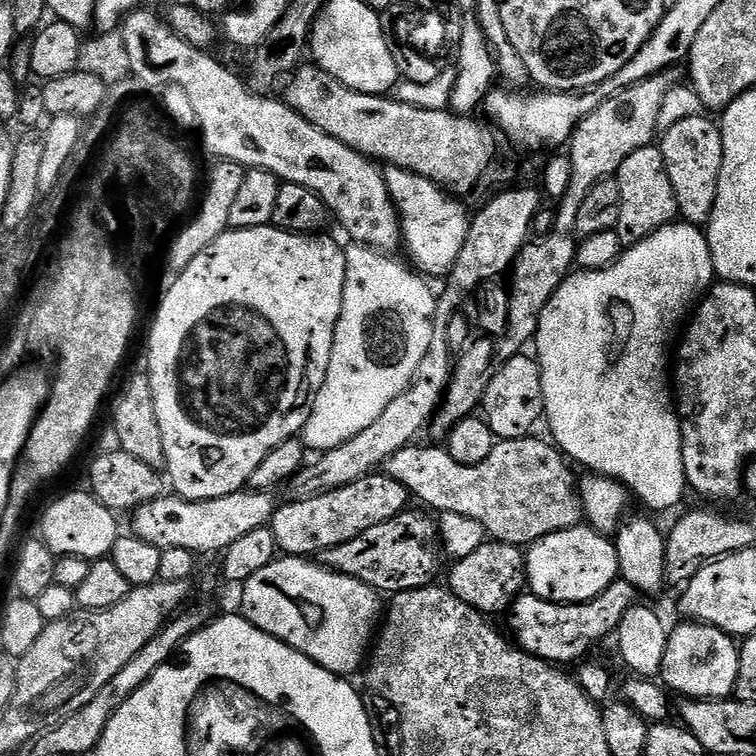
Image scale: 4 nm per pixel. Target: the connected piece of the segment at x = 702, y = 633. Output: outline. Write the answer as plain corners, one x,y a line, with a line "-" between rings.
680,622
669,631
659,679
669,693
689,700
726,700
735,693
740,665
737,641
709,624

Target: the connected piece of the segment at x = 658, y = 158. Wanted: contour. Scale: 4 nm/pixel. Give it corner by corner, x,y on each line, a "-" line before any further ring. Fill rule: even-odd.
649,146
634,150
626,162
617,170
615,180
618,182
620,209
618,222
614,231
626,246
631,246
652,236
679,217
678,202
674,198
674,186
670,186
670,174
666,174
666,162
659,147

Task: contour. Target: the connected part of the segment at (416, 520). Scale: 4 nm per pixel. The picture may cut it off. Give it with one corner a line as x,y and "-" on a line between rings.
412,511
399,512
378,526
370,526
370,530
362,530
362,534
350,542
327,548
319,553
319,563
332,572
340,572
365,583
377,594
395,594
435,585
442,561
440,526
427,511

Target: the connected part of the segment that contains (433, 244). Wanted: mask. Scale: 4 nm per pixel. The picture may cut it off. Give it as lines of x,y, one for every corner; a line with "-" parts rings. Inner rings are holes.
387,165
383,169
384,181
387,190
391,194
392,203
395,205
397,215
400,217
400,231
403,247
407,248
411,265
423,275
445,277
451,273
454,262
458,260
462,246
465,245
466,234
470,223
468,213
466,214
461,201
445,192
439,185
430,182
428,179
415,175
404,168

